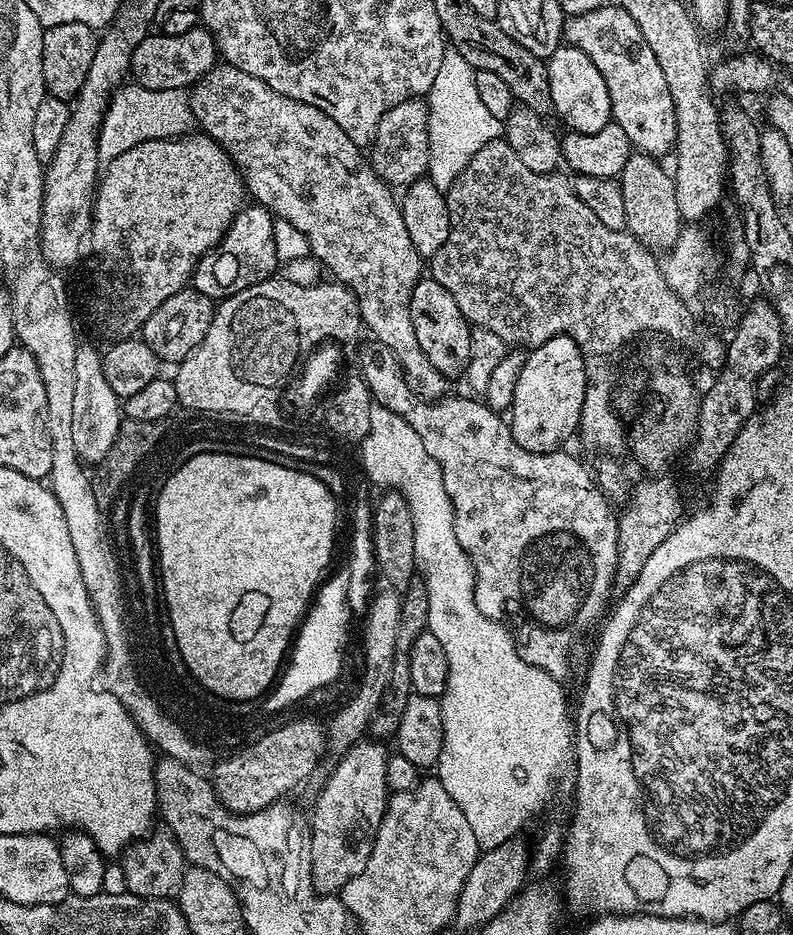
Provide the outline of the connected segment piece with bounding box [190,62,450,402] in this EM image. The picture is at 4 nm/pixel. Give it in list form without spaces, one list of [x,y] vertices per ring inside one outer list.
[[[227,62],[217,63],[196,81],[190,103],[193,121],[198,128],[200,124],[199,131],[221,145],[233,164],[242,170],[247,195],[297,228],[306,238],[309,253],[355,294],[363,327],[376,335],[375,343],[386,346],[398,358],[410,390],[421,400],[433,402],[449,395],[449,377],[434,370],[430,358],[422,354],[410,318],[410,294],[414,294],[414,286],[422,278],[420,271],[423,268],[425,271],[425,261],[410,240],[397,197],[392,197],[393,189],[372,169],[372,161],[362,149],[350,142],[346,130],[334,118],[322,114],[322,110],[278,94],[278,90],[266,86],[254,74],[246,74],[246,70],[238,70]]]

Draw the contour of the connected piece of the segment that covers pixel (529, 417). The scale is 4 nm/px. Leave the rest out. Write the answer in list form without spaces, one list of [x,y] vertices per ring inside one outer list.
[[[568,336],[550,338],[542,346],[531,349],[524,357],[522,374],[518,374],[518,386],[514,390],[514,402],[510,409],[510,427],[514,442],[522,450],[531,452],[555,452],[563,440],[577,435],[580,415],[590,383],[584,352]]]

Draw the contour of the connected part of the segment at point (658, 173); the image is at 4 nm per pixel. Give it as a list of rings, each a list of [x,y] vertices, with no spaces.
[[[633,151],[632,156],[626,158],[626,166],[622,166],[618,177],[622,186],[622,199],[626,205],[627,231],[653,254],[667,253],[676,244],[682,231],[676,181],[669,169],[667,172],[660,164],[663,163],[657,157]]]

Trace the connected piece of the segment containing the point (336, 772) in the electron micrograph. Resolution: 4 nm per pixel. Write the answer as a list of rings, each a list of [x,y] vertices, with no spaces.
[[[361,738],[343,753],[344,756],[332,768],[328,781],[320,788],[316,796],[316,805],[310,811],[310,827],[312,829],[312,881],[317,892],[321,894],[339,893],[362,870],[366,870],[366,862],[370,862],[370,850],[374,846],[374,838],[378,834],[378,826],[384,817],[388,805],[389,791],[386,782],[386,764],[390,755],[383,743],[372,738]]]

